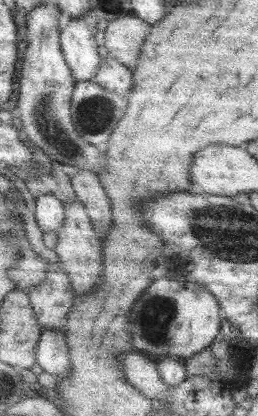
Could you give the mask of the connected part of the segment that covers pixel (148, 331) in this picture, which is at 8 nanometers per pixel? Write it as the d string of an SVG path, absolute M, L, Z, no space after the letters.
M152 278L150 286L134 300L128 318L132 352L144 354L158 366L158 378L166 384L168 390L186 380L186 360L210 348L222 320L220 306L212 294L192 282L176 282L170 278Z

